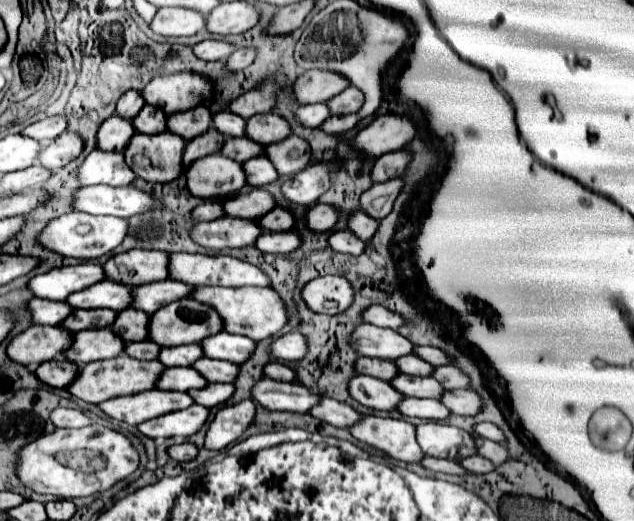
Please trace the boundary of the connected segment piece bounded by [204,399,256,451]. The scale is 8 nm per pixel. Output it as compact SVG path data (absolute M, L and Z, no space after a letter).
M250 399L220 409L206 433L206 449L222 451L232 441L238 441L240 435L254 423L254 415L256 403Z

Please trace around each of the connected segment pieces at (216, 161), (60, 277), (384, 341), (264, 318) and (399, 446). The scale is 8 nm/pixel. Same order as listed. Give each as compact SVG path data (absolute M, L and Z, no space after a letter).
M220 153L192 161L192 165L186 169L186 179L190 193L202 199L228 197L246 187L246 173L242 163L230 161L230 157Z
M80 263L72 267L58 267L50 273L36 275L30 281L30 287L36 297L42 299L66 299L68 295L82 291L94 283L108 279L104 267L98 263Z
M362 323L354 329L352 345L362 357L380 357L380 359L392 359L392 361L404 355L412 355L416 347L398 331L382 329L368 323Z
M198 287L192 297L212 305L220 313L224 321L224 331L246 335L254 341L276 335L288 321L286 305L280 293L272 287Z
M368 415L358 425L350 427L350 433L358 441L404 463L420 463L424 459L414 431L416 427L404 419L382 419L374 415Z

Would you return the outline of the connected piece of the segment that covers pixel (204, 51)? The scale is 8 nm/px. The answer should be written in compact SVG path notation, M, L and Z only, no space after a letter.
M206 39L198 45L194 45L194 53L196 57L204 59L204 61L226 61L232 53L234 53L234 45L226 43L226 41L214 41L214 39Z

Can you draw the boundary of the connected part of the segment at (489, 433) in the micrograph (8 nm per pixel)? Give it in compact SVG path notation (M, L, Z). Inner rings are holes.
M480 423L480 425L476 425L476 433L480 437L486 437L486 439L492 439L492 441L498 441L498 443L506 441L504 431L498 425L494 425L494 423Z

